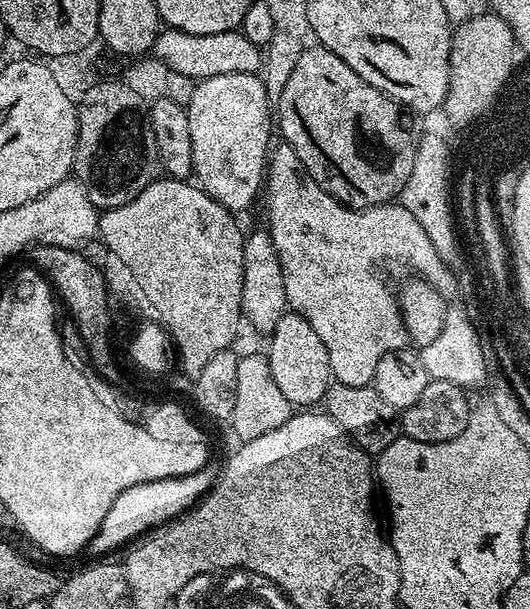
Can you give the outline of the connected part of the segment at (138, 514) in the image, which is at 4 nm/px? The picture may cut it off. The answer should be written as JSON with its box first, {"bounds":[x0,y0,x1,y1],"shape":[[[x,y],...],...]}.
{"bounds":[88,462,220,556],"shape":[[[210,462],[199,472],[192,473],[191,476],[149,481],[135,485],[134,488],[125,489],[111,504],[110,511],[107,512],[99,526],[99,532],[89,542],[88,553],[97,554],[93,556],[108,555],[105,553],[119,547],[131,538],[136,539],[148,533],[154,526],[159,526],[181,513],[185,513],[212,489],[220,477],[220,471],[220,467],[216,467],[216,463]]]}

